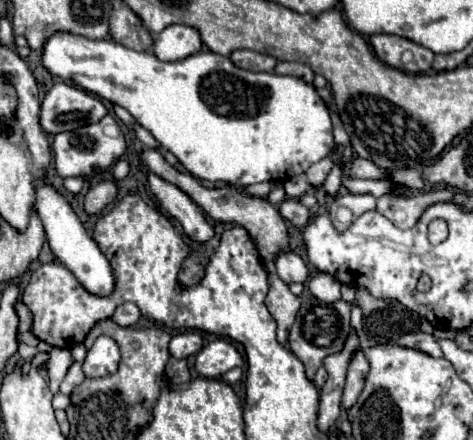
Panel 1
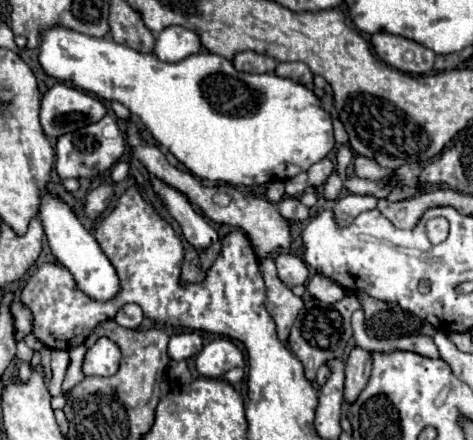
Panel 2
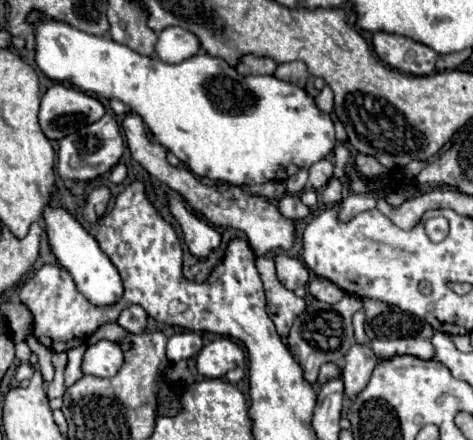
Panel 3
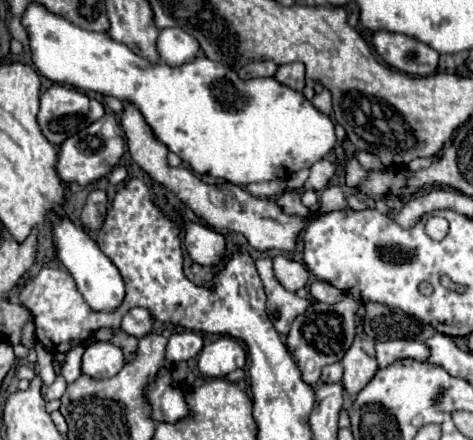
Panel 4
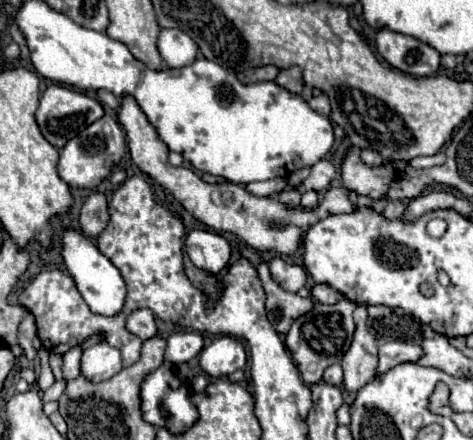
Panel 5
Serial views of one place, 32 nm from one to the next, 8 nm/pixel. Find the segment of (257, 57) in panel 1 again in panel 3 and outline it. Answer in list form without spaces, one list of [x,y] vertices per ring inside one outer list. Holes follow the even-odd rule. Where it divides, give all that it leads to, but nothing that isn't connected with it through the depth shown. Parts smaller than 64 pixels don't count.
[[[246,56],[242,58],[238,72],[242,76],[270,76],[276,70],[276,62],[270,58],[256,58],[256,56]]]

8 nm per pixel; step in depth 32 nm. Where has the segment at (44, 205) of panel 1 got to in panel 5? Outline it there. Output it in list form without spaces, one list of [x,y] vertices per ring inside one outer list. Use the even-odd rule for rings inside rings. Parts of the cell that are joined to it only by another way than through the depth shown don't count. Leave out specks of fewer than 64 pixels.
[[[64,230],[62,244],[64,244],[64,252],[62,252],[64,264],[70,272],[70,276],[74,278],[74,282],[76,282],[82,298],[86,300],[88,308],[100,316],[120,314],[124,308],[124,300],[126,300],[126,284],[120,276],[118,268],[78,230]]]

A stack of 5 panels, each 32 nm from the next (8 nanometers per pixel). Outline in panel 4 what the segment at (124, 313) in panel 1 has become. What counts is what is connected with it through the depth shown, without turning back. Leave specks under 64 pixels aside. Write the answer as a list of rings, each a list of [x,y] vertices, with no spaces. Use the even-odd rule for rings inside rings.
[[[132,308],[122,320],[122,328],[136,338],[144,338],[152,334],[152,314],[146,308]]]

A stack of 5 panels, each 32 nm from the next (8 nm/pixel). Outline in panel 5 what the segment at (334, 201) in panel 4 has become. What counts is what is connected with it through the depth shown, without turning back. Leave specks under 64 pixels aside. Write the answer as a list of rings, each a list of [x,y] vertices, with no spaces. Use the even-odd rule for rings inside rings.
[[[130,94],[120,96],[118,122],[128,136],[128,148],[130,148],[132,162],[144,174],[148,174],[152,180],[156,180],[160,186],[164,186],[198,222],[202,222],[204,226],[208,226],[210,230],[216,230],[216,232],[236,234],[250,248],[254,248],[258,252],[276,252],[280,256],[294,256],[300,248],[300,240],[304,238],[304,232],[312,224],[316,224],[316,220],[330,216],[330,214],[356,212],[356,206],[348,200],[348,196],[342,188],[330,188],[316,210],[288,208],[276,196],[258,198],[258,196],[250,194],[244,186],[232,184],[232,182],[208,184],[192,168],[172,166],[168,162],[168,146],[158,138],[156,128],[148,122],[142,108],[136,104],[134,96],[130,96]]]

